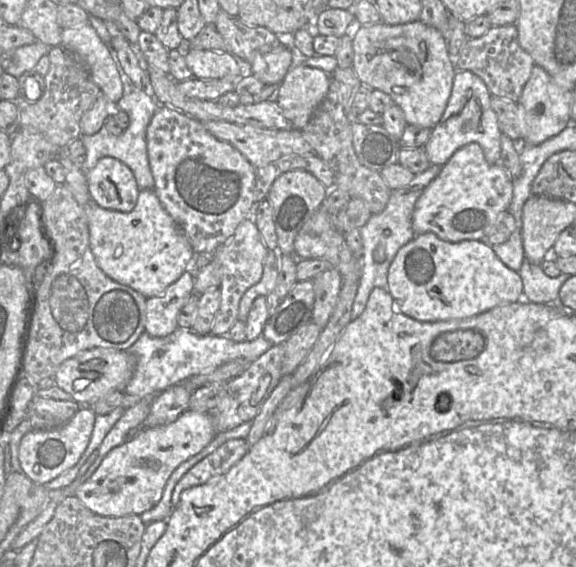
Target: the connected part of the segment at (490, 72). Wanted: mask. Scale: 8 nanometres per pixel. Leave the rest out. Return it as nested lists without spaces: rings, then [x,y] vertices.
[[[513,25],[492,26],[478,38],[467,38],[455,62],[457,70],[467,70],[480,77],[492,97],[517,102],[530,78],[535,62],[519,44],[518,30]]]

